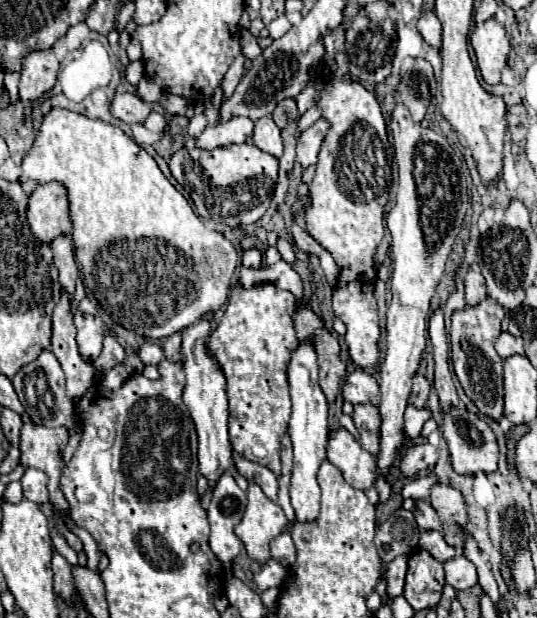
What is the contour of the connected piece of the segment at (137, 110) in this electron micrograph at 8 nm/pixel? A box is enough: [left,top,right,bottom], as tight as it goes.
[111,93,151,125]

